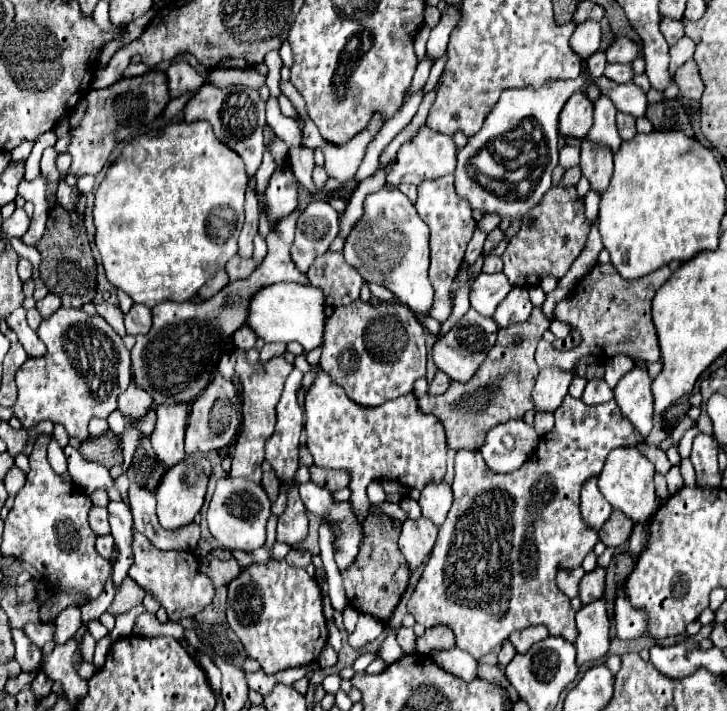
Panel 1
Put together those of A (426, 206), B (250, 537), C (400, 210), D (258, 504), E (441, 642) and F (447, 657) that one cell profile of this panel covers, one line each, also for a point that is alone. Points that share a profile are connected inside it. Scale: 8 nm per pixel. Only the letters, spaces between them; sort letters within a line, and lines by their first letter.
A
B D
C
E
F

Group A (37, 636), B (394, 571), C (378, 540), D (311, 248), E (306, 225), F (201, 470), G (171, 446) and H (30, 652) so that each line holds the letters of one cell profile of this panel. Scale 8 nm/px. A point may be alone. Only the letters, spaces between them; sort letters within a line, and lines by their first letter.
A
B C
D E
F
G
H

